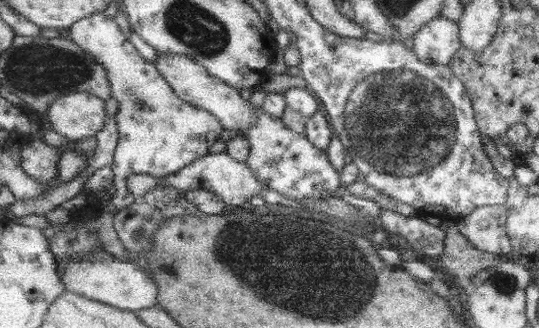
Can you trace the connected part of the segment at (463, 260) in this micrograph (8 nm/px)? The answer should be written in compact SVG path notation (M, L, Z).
M455 228L446 233L440 262L446 272L454 276L473 277L486 267L498 265L503 257L474 248L474 245Z

